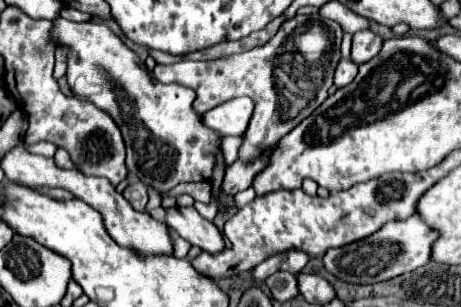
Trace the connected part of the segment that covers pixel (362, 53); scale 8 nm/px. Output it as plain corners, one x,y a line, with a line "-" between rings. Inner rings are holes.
369,29
353,33
351,61
361,65
361,63
373,59
381,51
381,45
383,45
383,39
379,35
375,35
373,31
369,31

